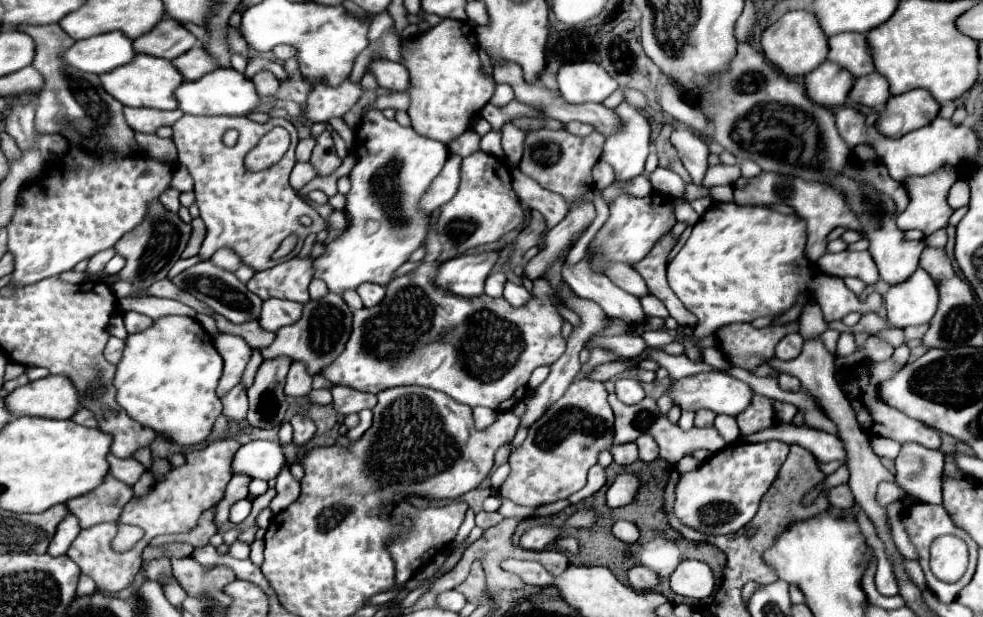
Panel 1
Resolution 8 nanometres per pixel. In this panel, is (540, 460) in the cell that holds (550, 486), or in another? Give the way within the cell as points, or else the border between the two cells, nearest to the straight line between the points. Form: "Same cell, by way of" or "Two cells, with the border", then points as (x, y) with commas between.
Same cell, by way of (550, 471)

